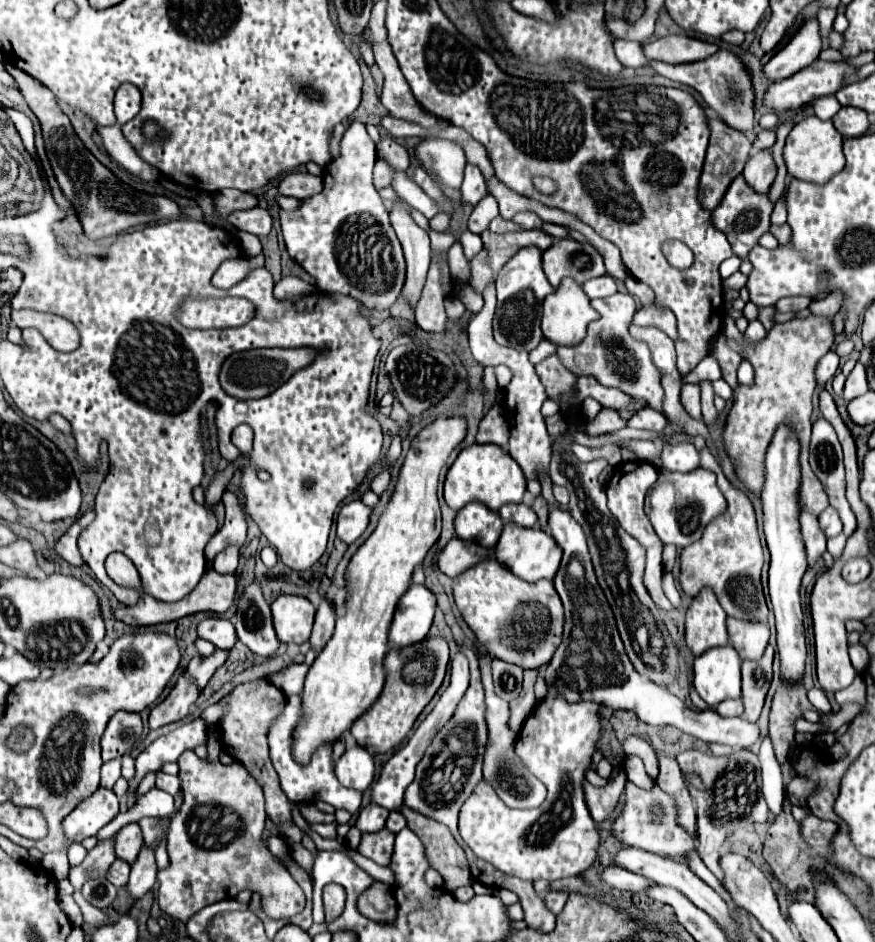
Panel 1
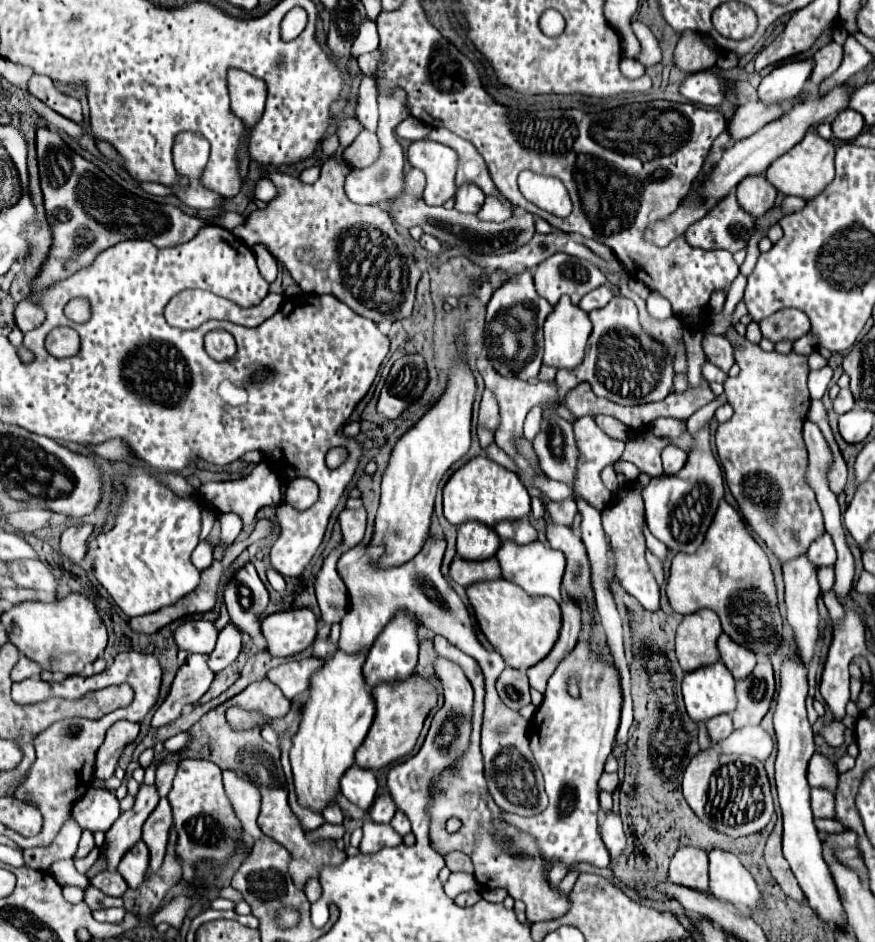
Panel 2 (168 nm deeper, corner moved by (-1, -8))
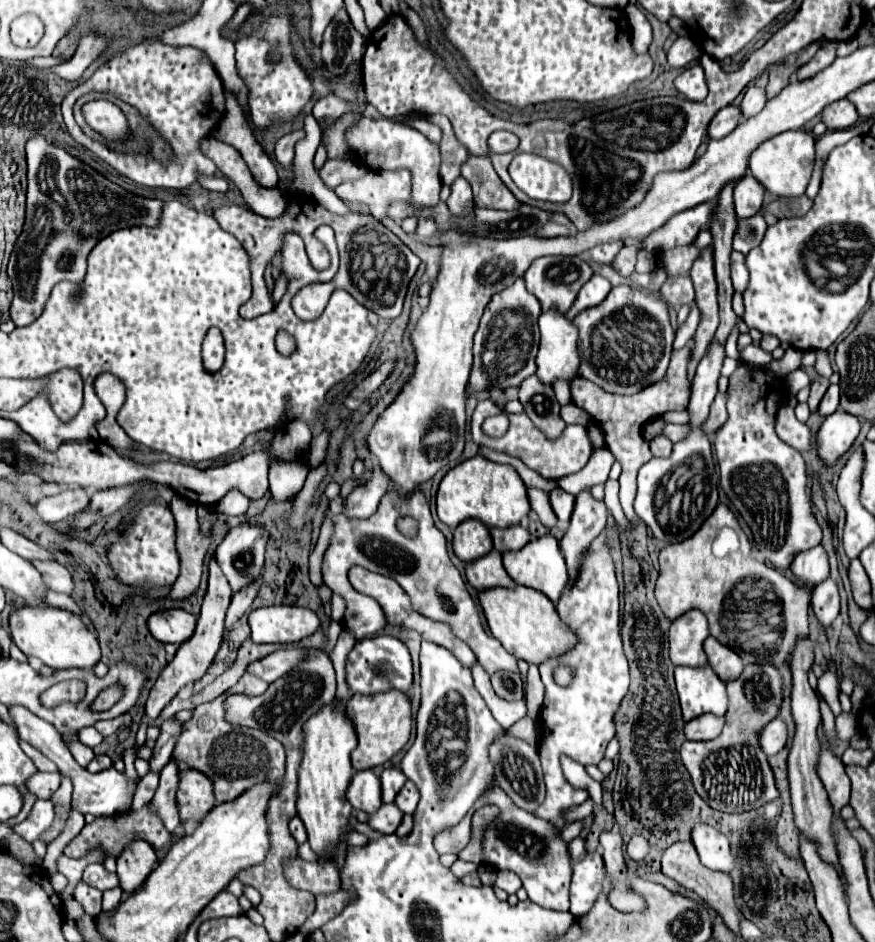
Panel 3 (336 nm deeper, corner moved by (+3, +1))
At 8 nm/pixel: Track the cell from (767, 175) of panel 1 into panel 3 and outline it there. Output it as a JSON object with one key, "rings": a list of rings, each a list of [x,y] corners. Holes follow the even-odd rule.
{"rings":[[[746,174],[734,188],[734,210],[738,220],[750,218],[756,212],[760,212],[762,200],[764,200],[764,188],[754,176]]]}

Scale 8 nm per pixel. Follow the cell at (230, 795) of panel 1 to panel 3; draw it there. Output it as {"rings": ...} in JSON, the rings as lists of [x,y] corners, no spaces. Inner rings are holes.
{"rings":[[[182,770],[180,772],[180,786],[178,786],[178,810],[182,822],[194,818],[202,820],[206,812],[210,812],[216,804],[212,782],[198,770]]]}

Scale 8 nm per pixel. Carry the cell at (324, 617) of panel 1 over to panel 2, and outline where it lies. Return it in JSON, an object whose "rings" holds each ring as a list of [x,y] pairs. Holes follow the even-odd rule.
{"rings":[[[336,547],[326,557],[314,583],[318,605],[320,605],[320,619],[328,625],[340,623],[342,617],[348,613],[348,605],[350,605],[350,595],[346,593],[346,585],[336,573],[336,561],[340,559],[340,555],[342,549]]]}

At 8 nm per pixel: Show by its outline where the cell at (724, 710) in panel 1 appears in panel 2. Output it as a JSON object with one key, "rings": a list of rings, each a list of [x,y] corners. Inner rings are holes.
{"rings":[[[730,715],[712,717],[712,719],[706,721],[706,725],[708,725],[708,733],[710,733],[712,743],[718,741],[718,739],[728,737],[728,735],[734,731],[734,727],[732,727],[732,717],[730,717]]]}

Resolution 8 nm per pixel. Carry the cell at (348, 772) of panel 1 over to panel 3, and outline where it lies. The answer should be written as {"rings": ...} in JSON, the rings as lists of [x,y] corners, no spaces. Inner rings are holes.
{"rings":[[[372,770],[354,772],[346,796],[348,796],[348,802],[356,810],[364,810],[366,814],[374,814],[382,806],[380,778]]]}

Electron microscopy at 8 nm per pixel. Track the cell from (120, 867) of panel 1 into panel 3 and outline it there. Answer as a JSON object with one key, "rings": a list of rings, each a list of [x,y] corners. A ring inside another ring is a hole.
{"rings":[[[90,864],[90,866],[86,866],[86,870],[84,870],[84,874],[82,874],[82,882],[86,882],[88,886],[98,888],[98,890],[102,890],[102,892],[118,886],[116,874],[108,872],[102,864]]]}

